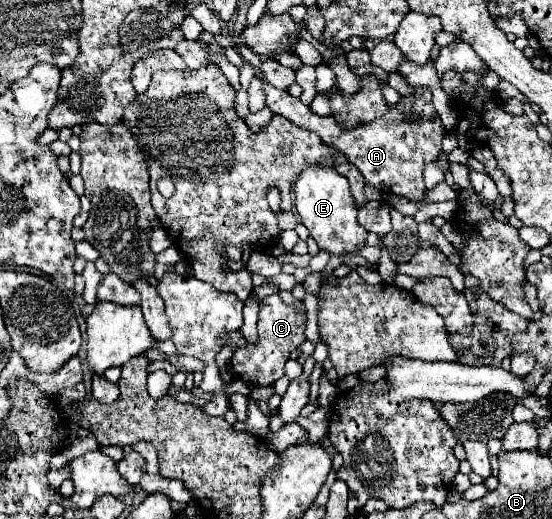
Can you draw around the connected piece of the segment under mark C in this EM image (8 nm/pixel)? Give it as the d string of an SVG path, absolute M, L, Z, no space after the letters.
M272 294L260 302L260 320L258 320L258 342L248 344L236 352L236 360L230 360L238 380L250 386L272 386L278 378L284 376L284 364L292 350L306 342L306 320L308 314L298 306L284 304L280 296Z

